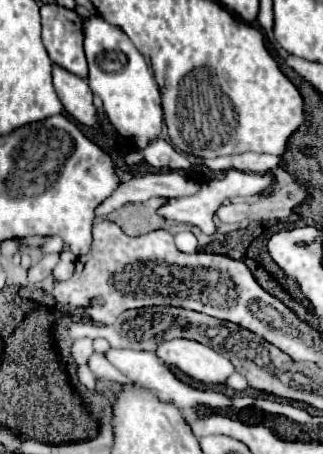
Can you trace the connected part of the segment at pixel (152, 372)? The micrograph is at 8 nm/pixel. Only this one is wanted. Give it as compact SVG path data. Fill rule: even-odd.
M110 348L106 358L124 374L128 376L130 380L134 380L136 384L140 384L142 388L154 392L154 396L158 396L158 400L162 402L168 402L168 404L174 404L178 410L188 410L192 406L198 406L198 404L206 404L206 406L212 406L212 408L230 408L232 406L232 398L220 394L220 392L212 392L212 390L196 390L192 386L186 386L182 384L170 370L168 366L154 354L154 352L136 352L136 350L114 350Z

